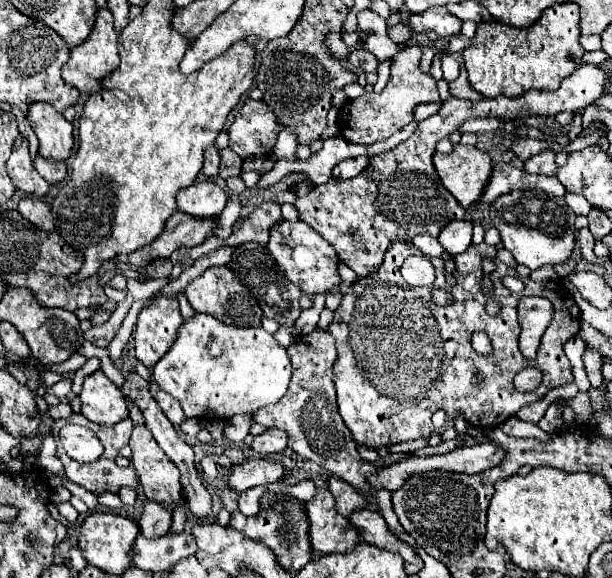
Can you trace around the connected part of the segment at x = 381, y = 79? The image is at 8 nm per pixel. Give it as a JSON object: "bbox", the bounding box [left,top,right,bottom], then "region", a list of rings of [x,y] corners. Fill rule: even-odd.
{"bbox":[374,59,392,93],"region":[[[386,59],[386,61],[378,63],[378,71],[376,71],[378,73],[378,80],[376,85],[374,85],[374,92],[380,93],[384,89],[386,81],[388,81],[388,67],[390,67],[390,63],[392,63],[392,59]]]}

